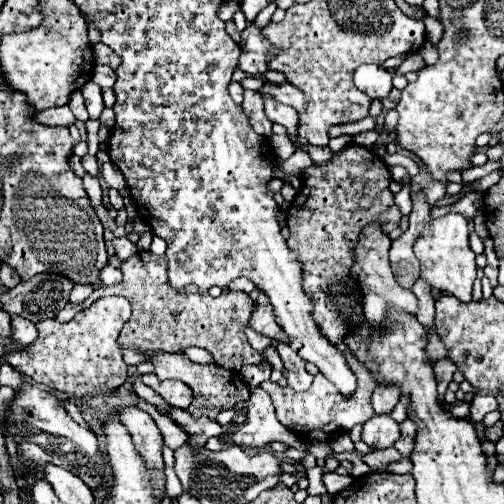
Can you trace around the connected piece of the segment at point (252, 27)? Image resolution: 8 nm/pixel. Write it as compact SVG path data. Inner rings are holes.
M248 24L242 32L242 46L240 46L240 58L238 68L252 76L262 76L266 72L268 56L272 54L272 46L268 40L264 40L260 28L256 24Z

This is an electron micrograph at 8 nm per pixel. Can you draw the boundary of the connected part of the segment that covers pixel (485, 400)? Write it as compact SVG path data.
M476 396L472 400L472 408L470 408L470 420L472 422L482 422L484 416L492 410L498 410L498 402L494 396Z

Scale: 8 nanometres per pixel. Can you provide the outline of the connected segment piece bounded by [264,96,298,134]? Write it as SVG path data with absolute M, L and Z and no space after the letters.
M270 96L264 98L264 106L266 106L266 116L276 122L282 124L286 128L288 134L294 134L298 130L298 112L292 106L280 104L276 100L272 100Z

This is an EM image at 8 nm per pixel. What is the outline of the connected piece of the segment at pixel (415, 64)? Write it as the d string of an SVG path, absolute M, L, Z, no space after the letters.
M418 53L409 54L406 60L396 69L397 74L415 72L425 66L423 58Z

